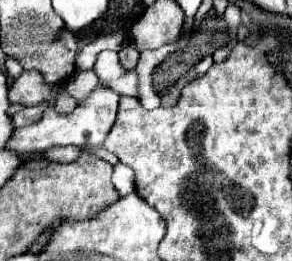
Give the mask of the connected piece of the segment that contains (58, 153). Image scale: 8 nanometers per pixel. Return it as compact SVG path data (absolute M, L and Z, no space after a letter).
M56 146L56 148L50 148L44 156L52 162L74 162L78 154L80 154L78 146Z

